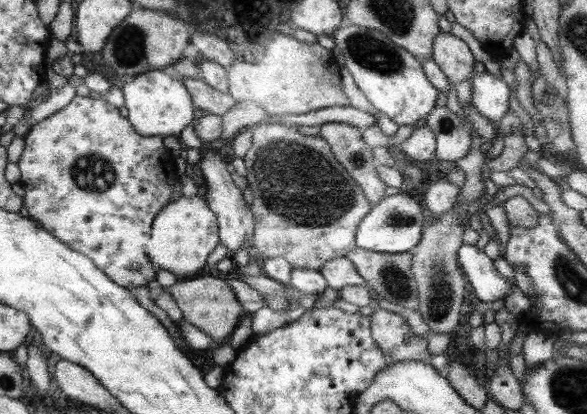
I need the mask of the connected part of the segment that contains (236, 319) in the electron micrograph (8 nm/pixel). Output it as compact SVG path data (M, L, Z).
M199 274L190 278L181 278L170 287L162 287L163 292L170 292L182 311L183 318L208 334L214 345L222 344L224 338L234 333L242 319L243 308L238 303L231 284L224 279Z

